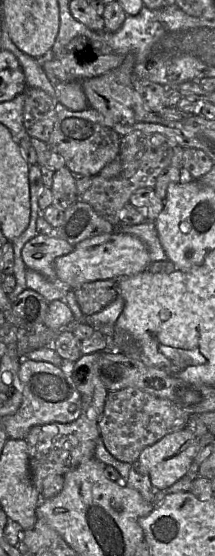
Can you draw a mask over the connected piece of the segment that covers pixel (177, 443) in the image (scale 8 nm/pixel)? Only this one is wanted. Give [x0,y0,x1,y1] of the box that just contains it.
[138,427,198,489]

